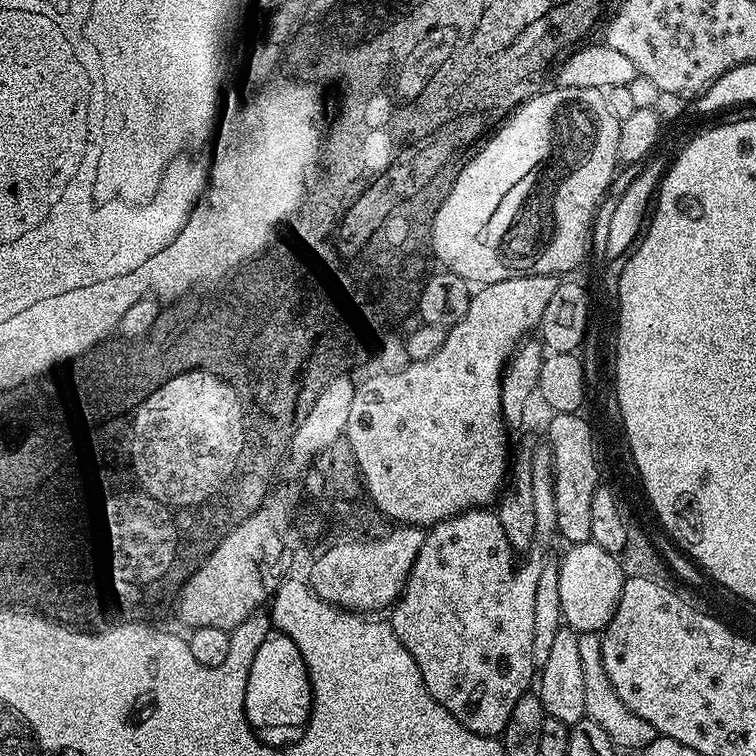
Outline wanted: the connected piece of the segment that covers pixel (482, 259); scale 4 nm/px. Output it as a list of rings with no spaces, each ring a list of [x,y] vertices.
[[[552,86],[549,92],[540,90],[529,96],[479,145],[476,154],[461,170],[454,186],[444,196],[444,201],[440,204],[439,210],[436,211],[436,217],[433,218],[430,248],[435,259],[437,256],[444,263],[441,265],[447,271],[458,274],[472,286],[502,282],[506,278],[522,278],[523,276],[563,277],[565,274],[572,274],[572,271],[583,262],[584,255],[588,252],[588,239],[592,236],[592,223],[596,220],[596,207],[599,206],[600,199],[607,194],[608,187],[612,184],[612,175],[615,174],[616,168],[618,169],[620,122],[618,118],[614,118],[614,114],[610,114],[608,97],[598,88]]]

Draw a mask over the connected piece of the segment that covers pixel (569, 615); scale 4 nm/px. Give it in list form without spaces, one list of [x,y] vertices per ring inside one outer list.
[[[591,542],[574,544],[567,549],[569,552],[558,560],[558,598],[562,600],[564,624],[573,632],[597,632],[610,623],[620,604],[622,586],[625,575],[617,557],[610,555],[602,546]]]

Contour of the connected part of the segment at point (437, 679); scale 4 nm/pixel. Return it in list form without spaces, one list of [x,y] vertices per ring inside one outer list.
[[[475,511],[459,512],[449,520],[439,520],[437,524],[431,525],[427,529],[422,542],[422,550],[418,550],[418,558],[414,558],[402,594],[390,609],[390,623],[394,634],[398,634],[402,646],[414,658],[425,690],[439,704],[446,706],[446,710],[450,710],[450,714],[454,714],[454,718],[458,718],[458,722],[462,722],[462,726],[466,726],[466,730],[479,736],[496,738],[503,733],[506,722],[510,718],[510,710],[514,710],[514,702],[518,702],[518,698],[526,695],[531,689],[528,687],[531,684],[533,687],[534,684],[534,673],[538,668],[534,662],[534,590],[538,590],[538,574],[542,574],[542,566],[546,563],[546,556],[536,552],[537,550],[529,551],[526,556],[528,561],[516,568],[515,562],[512,561],[514,550],[506,542],[506,534],[502,534],[502,526],[495,522],[476,524],[476,516]]]

